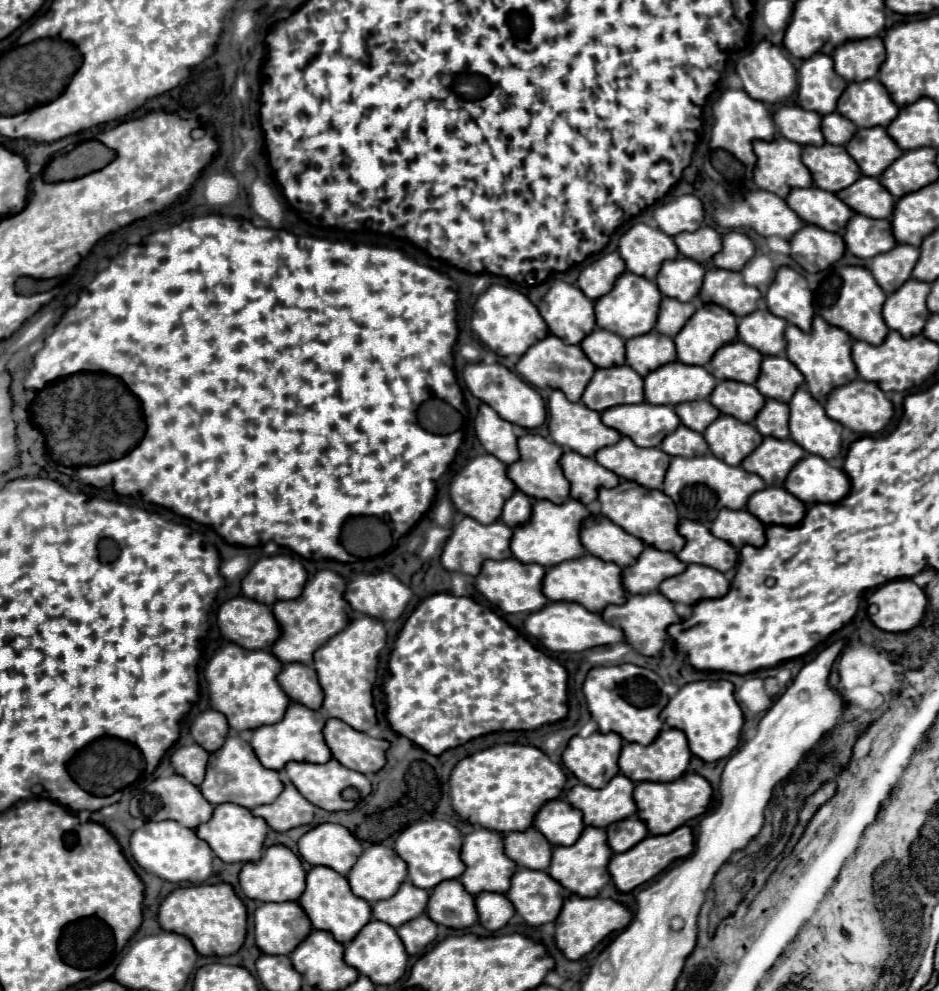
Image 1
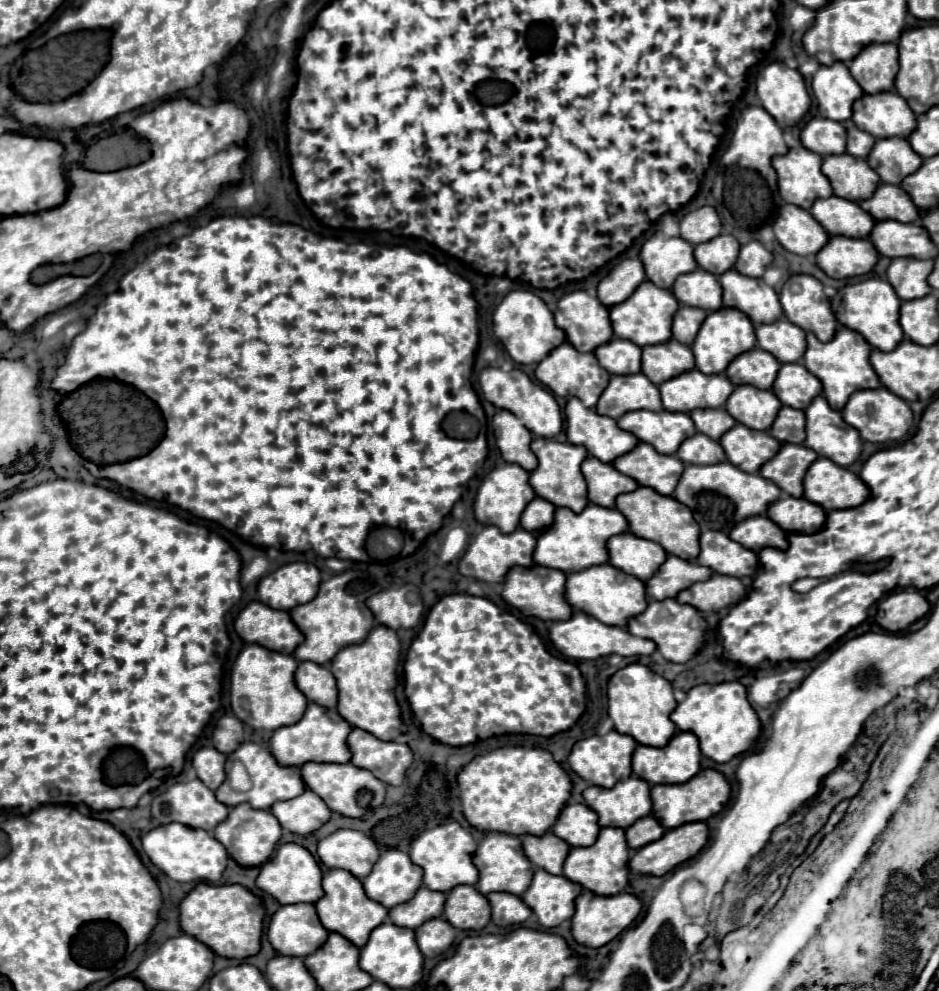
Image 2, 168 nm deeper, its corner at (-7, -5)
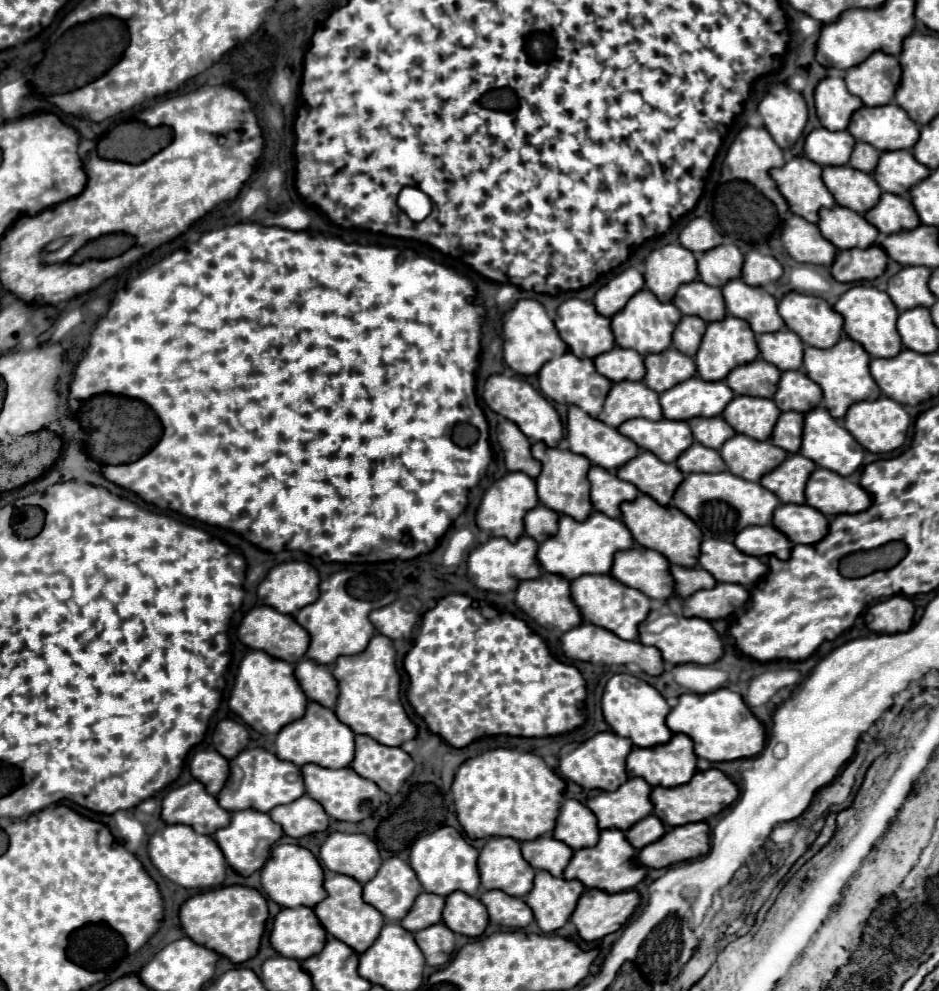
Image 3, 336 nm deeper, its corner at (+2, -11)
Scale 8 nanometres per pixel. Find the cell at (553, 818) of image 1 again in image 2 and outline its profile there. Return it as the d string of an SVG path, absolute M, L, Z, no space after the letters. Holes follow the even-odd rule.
M568 803L552 825L552 833L564 839L570 847L594 845L598 831L598 815L584 803Z

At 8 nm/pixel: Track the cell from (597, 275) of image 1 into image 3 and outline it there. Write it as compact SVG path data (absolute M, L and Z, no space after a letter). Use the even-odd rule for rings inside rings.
M629 267L623 273L615 275L607 285L603 285L597 291L597 295L593 299L593 305L597 307L597 311L601 311L601 315L613 317L643 287L645 287L645 277L637 269Z

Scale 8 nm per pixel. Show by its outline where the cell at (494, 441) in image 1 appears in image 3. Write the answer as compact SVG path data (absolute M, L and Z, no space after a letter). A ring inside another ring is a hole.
M501 421L497 427L497 439L505 453L505 465L509 471L523 471L529 477L541 473L541 463L531 455L531 443L513 421Z

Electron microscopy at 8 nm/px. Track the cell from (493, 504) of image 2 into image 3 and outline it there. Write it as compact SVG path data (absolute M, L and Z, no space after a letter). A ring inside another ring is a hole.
M507 473L503 479L493 483L485 491L481 505L477 509L477 525L491 537L505 537L509 541L517 541L525 533L523 517L527 515L527 511L531 511L537 505L539 497L535 481L525 473Z

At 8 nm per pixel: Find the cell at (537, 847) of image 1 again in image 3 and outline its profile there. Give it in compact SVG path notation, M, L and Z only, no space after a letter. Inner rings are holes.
M543 835L533 841L523 841L521 851L525 861L531 863L531 867L545 869L553 877L561 877L573 857L573 849L567 843L555 839L553 835Z

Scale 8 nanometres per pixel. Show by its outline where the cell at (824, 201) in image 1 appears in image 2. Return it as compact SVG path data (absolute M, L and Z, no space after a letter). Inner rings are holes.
M836 195L828 199L816 199L810 207L810 215L826 229L828 235L866 239L870 225L874 225L874 217L860 209L858 203Z

